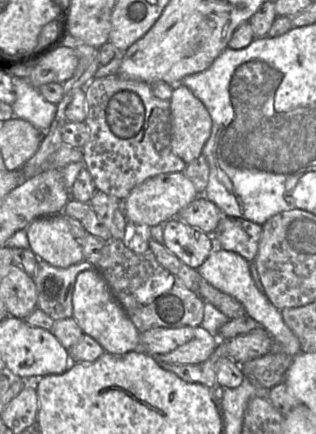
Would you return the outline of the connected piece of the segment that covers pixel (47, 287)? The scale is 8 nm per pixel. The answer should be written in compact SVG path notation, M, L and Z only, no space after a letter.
M37 258L34 277L37 290L37 307L54 321L73 317L73 292L79 273L95 268L83 260L66 269L54 267Z

